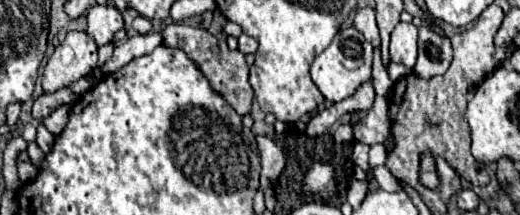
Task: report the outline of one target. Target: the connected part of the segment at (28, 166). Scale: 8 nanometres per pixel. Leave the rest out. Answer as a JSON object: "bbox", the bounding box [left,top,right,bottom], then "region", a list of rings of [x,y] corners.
{"bbox":[18,161,38,185],"region":[[[18,161],[18,175],[20,175],[20,181],[26,185],[26,183],[32,183],[36,179],[36,173],[38,169],[32,165],[32,163],[22,163]]]}

